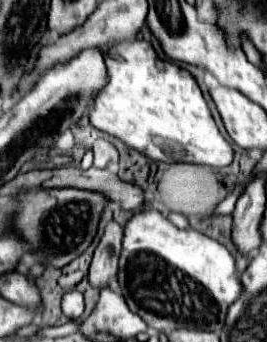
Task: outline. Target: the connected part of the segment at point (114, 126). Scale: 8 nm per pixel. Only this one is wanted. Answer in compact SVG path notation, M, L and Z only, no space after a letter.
M146 40L110 46L104 52L104 62L108 82L96 94L96 104L92 104L88 114L92 126L120 138L130 148L158 162L194 162L220 168L234 160L230 144L222 138L188 70L162 60Z

